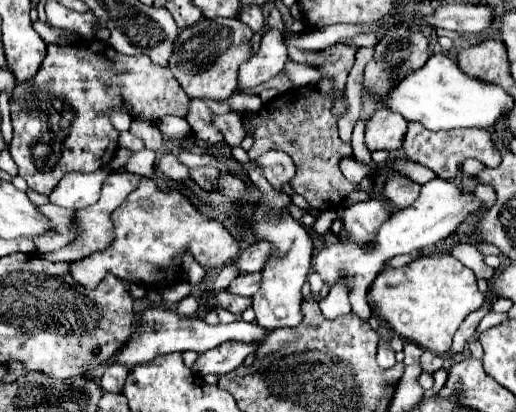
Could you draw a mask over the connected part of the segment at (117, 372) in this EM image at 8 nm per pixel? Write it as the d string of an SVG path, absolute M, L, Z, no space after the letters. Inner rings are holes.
M124 364L106 366L100 378L100 386L104 388L104 392L122 392L126 374L128 374L128 368L124 368Z

